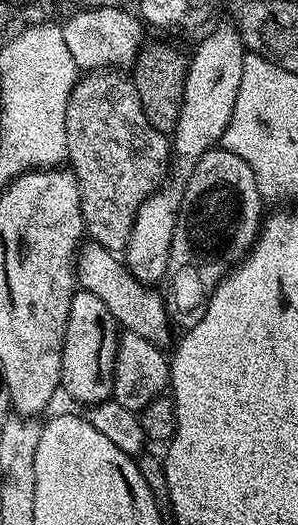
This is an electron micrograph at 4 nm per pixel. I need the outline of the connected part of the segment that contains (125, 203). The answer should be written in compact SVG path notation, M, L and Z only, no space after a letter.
M110 68L83 73L68 96L68 108L64 116L66 157L69 169L78 177L80 208L86 234L89 241L115 252L125 251L130 242L136 212L140 204L144 204L144 200L148 200L148 196L157 192L158 187L166 181L172 157L172 146L167 135L148 124L148 116L144 116L133 81L122 74L125 73Z

